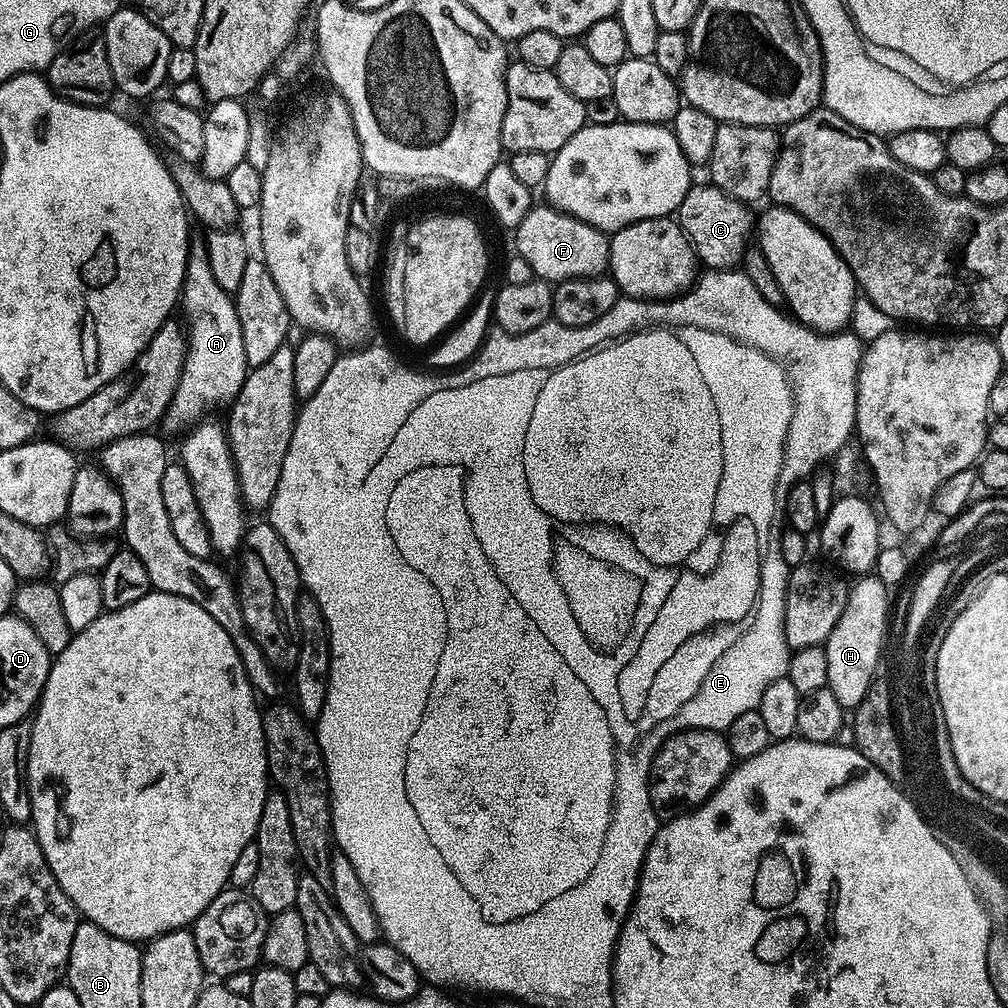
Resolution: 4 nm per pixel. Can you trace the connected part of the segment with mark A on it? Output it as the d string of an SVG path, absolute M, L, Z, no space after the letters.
M192 242L188 246L182 308L183 304L188 314L188 353L184 355L180 381L172 396L170 420L172 416L176 424L182 423L183 420L195 421L196 414L204 404L216 404L219 400L235 400L244 377L250 371L246 362L246 350L242 346L242 326L238 322L235 299L224 292L222 286L218 286L218 282L214 282L214 273L211 272L208 261L208 249L203 243Z

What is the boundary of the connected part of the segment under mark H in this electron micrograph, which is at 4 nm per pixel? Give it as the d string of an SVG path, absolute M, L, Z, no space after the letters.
M864 574L849 587L846 610L834 626L834 630L822 647L826 654L826 674L828 687L846 710L855 710L867 694L864 685L868 684L872 664L882 659L884 631L888 628L888 596L890 589L874 574Z

